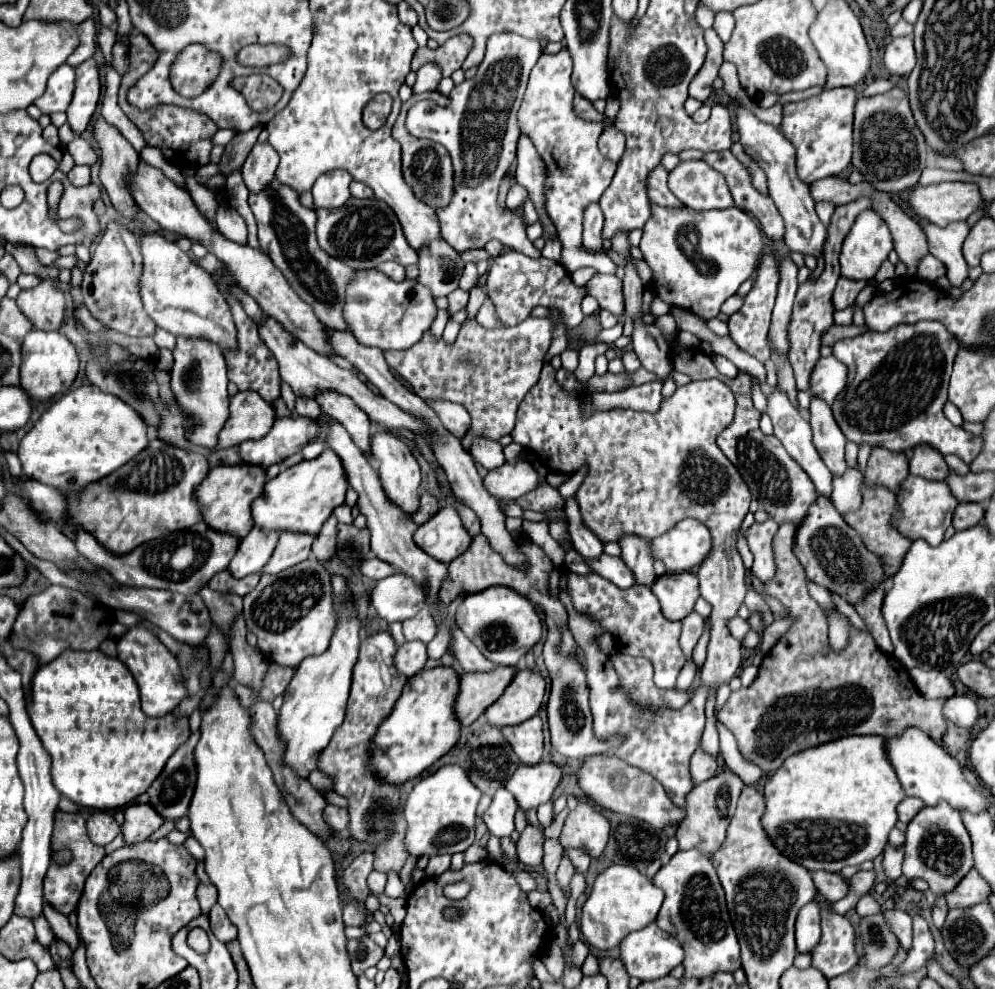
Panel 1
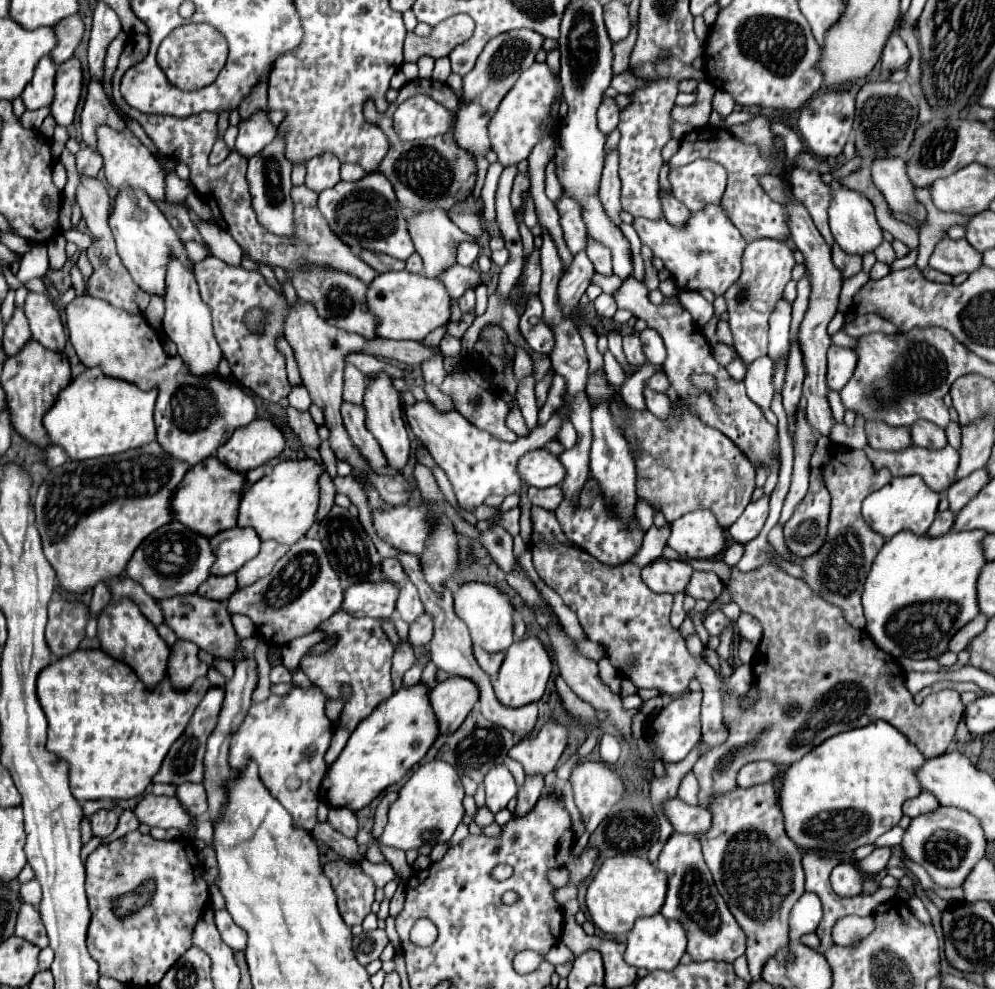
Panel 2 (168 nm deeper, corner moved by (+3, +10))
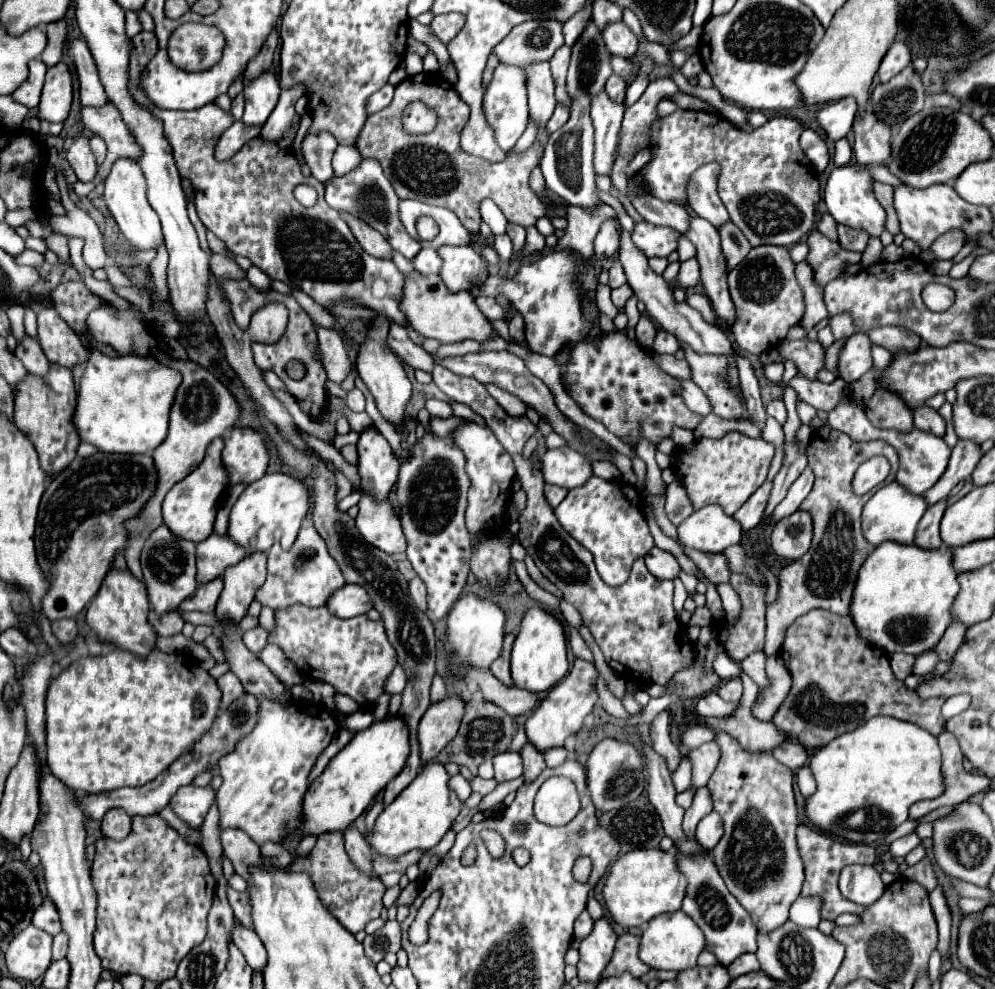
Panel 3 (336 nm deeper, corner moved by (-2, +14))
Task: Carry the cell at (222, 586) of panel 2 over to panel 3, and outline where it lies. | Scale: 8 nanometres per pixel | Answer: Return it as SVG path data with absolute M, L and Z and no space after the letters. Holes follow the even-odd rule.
M215 578L207 584L201 584L193 596L187 598L187 602L183 600L183 604L179 606L181 610L201 610L201 612L213 612L215 604L221 596L223 590L223 578Z

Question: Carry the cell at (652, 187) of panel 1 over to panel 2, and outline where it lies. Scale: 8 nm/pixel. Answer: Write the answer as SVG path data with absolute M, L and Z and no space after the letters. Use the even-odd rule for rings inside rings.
M668 194L668 196L660 196L660 198L662 198L664 218L666 218L672 226L678 226L678 228L686 226L686 220L690 218L690 210L688 210L682 202L678 202L672 194Z

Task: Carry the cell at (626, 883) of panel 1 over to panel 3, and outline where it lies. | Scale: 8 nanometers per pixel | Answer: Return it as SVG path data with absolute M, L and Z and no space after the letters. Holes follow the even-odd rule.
M631 850L621 854L609 870L609 876L603 886L605 908L611 918L623 928L637 928L647 924L657 914L675 912L681 908L681 900L685 896L685 876L675 868L675 860L671 852L655 850Z

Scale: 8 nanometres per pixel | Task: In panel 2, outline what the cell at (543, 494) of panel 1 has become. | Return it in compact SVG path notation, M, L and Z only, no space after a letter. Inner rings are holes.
M550 486L550 488L530 488L528 498L534 506L546 508L546 510L556 510L558 504L562 502L562 488L560 486Z

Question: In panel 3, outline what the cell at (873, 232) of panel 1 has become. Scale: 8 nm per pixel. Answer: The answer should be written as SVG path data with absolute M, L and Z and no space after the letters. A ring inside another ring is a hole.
M847 164L841 168L835 168L827 180L823 200L827 204L829 214L835 218L837 224L843 224L853 230L863 230L869 236L879 238L885 230L885 210L875 200L875 194L871 192L871 174L867 170L859 170L855 164Z

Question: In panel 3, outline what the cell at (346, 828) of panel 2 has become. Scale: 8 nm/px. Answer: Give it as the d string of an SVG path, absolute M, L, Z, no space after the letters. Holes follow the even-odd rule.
M353 824L343 830L343 838L345 838L347 854L351 856L353 864L363 872L373 874L373 870L371 870L371 846L369 846L367 838Z

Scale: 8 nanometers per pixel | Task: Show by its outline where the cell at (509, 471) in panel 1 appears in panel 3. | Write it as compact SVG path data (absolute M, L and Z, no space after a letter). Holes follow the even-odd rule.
M563 446L557 450L547 450L541 456L541 472L547 484L561 488L577 488L591 476L591 464L585 454Z

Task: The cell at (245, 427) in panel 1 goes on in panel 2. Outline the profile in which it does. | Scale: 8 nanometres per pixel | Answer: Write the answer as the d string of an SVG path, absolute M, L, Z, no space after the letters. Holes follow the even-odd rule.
M74 298L66 306L66 326L70 342L84 366L100 366L104 372L126 378L142 390L158 388L156 432L164 452L190 466L212 456L220 444L226 444L236 428L256 418L256 406L240 386L218 376L194 376L180 356L168 356L160 338L148 326L144 316L134 316L114 308L100 298Z

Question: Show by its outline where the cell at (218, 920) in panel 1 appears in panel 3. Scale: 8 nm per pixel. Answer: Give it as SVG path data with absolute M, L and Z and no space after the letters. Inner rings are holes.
M235 924L231 938L233 938L233 944L247 958L247 964L253 970L263 970L263 964L267 962L267 952L265 952L265 946L259 940L259 936L251 928L247 928L243 924Z

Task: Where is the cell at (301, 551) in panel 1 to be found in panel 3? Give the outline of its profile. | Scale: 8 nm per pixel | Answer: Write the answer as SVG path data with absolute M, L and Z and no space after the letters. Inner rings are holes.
M253 552L247 558L243 558L239 564L229 566L223 574L225 578L225 590L217 604L219 616L229 616L231 620L239 622L249 604L253 602L255 588L263 584L267 576L267 554L265 552Z

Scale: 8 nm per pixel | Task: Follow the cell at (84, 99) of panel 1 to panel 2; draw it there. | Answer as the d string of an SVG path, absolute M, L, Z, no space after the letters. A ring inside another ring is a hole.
M70 58L60 64L54 80L54 100L50 104L50 114L58 126L68 126L74 120L76 106L82 94L82 70L78 58Z

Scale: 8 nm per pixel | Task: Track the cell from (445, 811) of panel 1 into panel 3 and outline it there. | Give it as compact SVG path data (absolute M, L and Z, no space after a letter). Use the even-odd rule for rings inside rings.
M427 764L419 776L387 806L375 822L375 832L371 836L373 850L383 856L401 856L409 850L427 850L433 848L451 828L453 820L459 816L463 802L449 788L449 772L443 764Z

